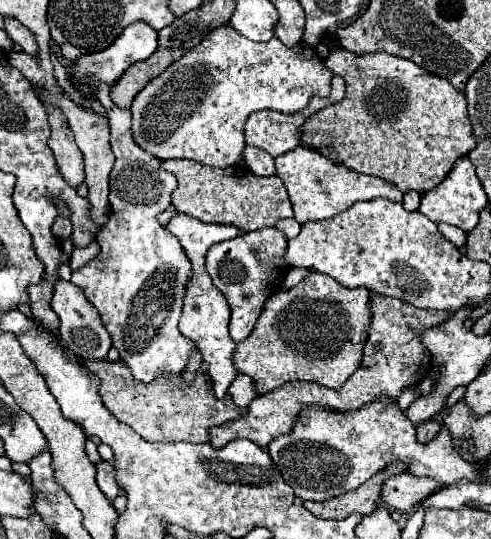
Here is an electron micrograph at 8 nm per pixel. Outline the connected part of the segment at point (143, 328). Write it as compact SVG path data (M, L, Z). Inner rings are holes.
M99 83L95 97L109 113L110 144L115 156L109 177L111 215L97 235L101 253L83 269L73 271L73 283L83 289L87 301L97 307L109 335L118 337L118 345L113 347L133 377L141 383L151 383L159 375L181 375L189 363L189 355L197 349L197 345L177 329L183 295L191 279L191 261L177 238L157 220L157 215L171 205L171 193L177 181L161 167L157 157L151 157L135 145L131 111L119 109L111 101L109 89L109 85Z

